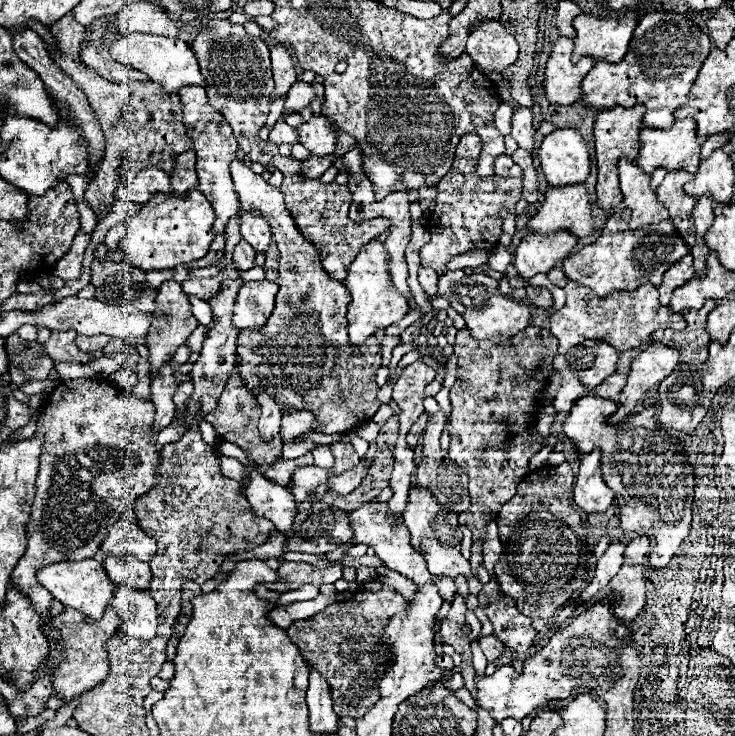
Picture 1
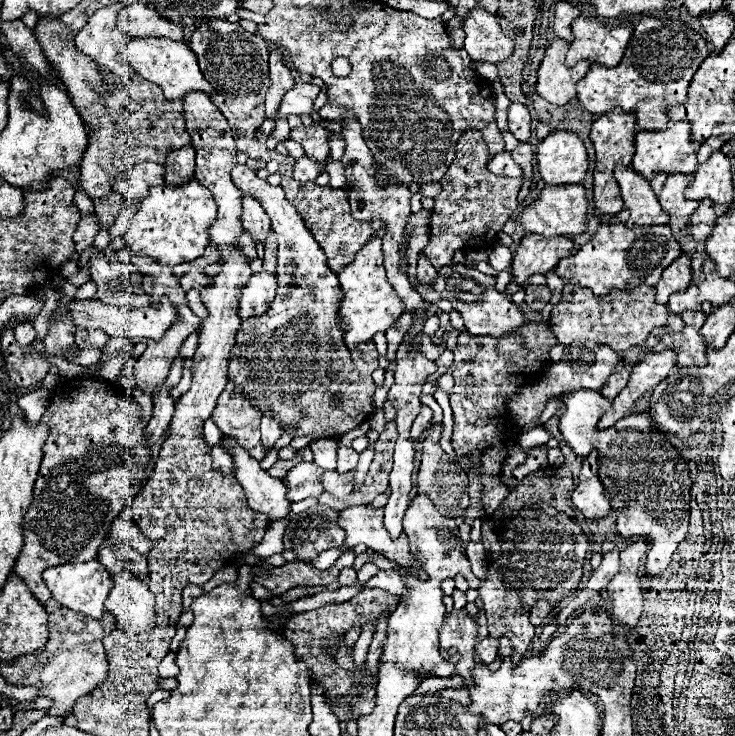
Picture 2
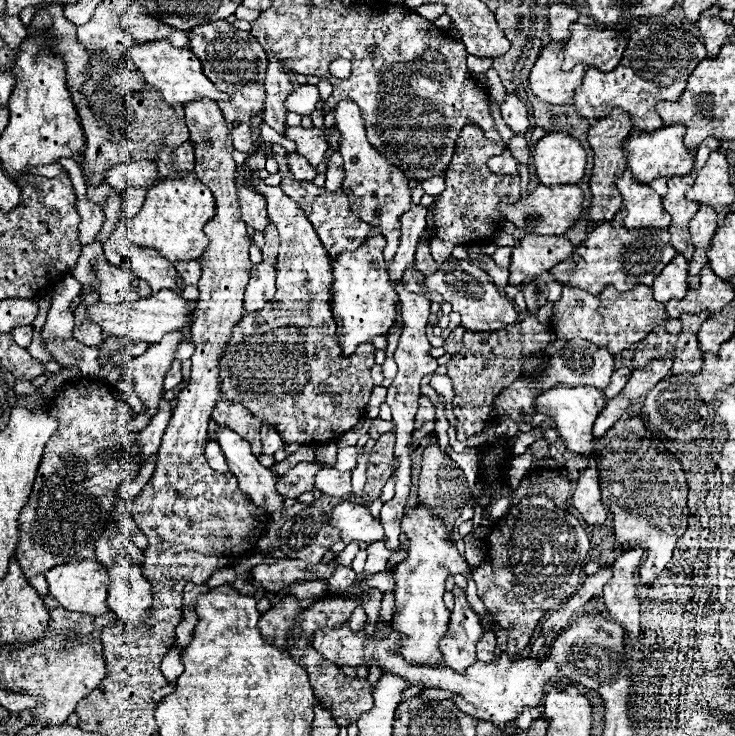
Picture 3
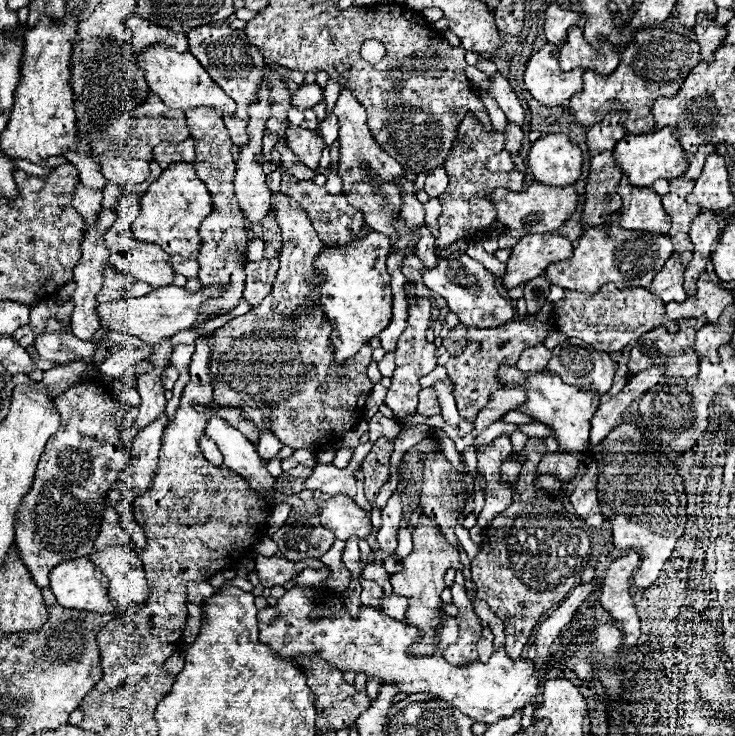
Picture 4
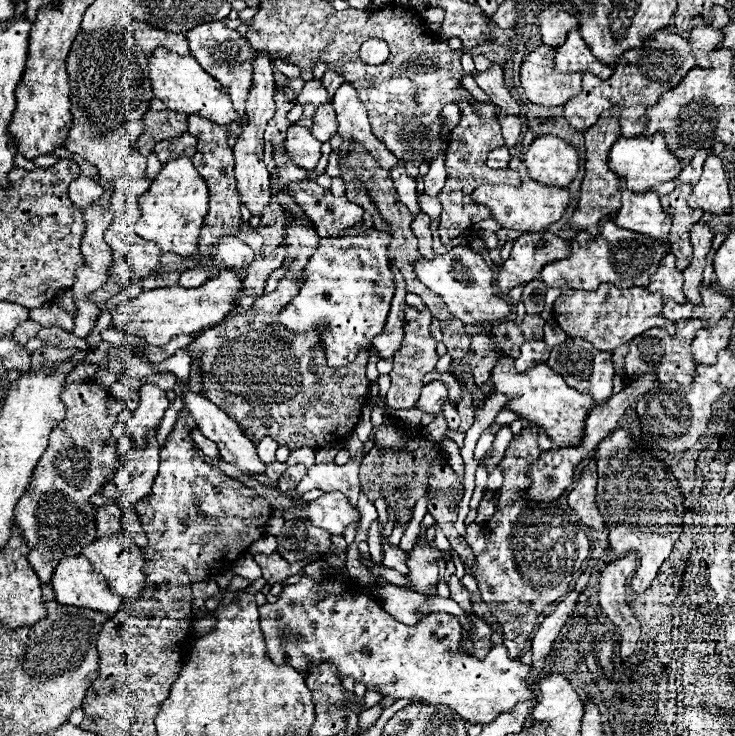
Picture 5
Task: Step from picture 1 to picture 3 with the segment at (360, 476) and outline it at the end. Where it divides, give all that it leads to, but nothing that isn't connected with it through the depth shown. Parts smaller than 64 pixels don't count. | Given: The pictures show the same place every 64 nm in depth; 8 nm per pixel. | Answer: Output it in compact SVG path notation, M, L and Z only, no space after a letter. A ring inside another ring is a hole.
M322 468L316 478L314 478L316 488L322 494L344 498L352 494L352 484L350 484L350 472L338 472L336 468Z

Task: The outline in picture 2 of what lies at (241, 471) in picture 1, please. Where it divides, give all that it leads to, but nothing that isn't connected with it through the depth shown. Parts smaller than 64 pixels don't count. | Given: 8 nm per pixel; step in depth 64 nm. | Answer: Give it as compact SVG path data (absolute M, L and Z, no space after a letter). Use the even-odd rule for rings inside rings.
M212 446L212 466L216 468L216 472L224 472L224 474L232 474L234 476L234 462L232 456L222 448L222 446Z

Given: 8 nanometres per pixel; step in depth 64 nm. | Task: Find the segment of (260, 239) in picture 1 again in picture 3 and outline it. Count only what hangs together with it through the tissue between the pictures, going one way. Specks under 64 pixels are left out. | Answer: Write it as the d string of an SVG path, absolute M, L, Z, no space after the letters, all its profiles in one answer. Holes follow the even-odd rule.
M238 186L238 198L240 198L240 208L242 208L242 220L246 222L246 226L256 232L264 232L268 226L264 196L256 194L254 190L246 186Z

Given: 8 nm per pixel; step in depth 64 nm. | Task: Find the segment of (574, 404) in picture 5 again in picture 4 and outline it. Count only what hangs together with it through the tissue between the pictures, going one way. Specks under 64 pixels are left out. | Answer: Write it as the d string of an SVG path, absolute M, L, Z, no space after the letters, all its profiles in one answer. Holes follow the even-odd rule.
M504 366L498 372L500 382L504 386L522 386L528 392L528 400L520 408L528 416L538 418L546 426L554 430L554 438L558 440L560 446L568 446L566 452L586 452L588 450L588 440L590 440L590 420L596 408L600 406L600 396L596 390L580 390L578 386L564 384L558 376L552 376L550 372L536 372L532 376L524 376L520 370Z

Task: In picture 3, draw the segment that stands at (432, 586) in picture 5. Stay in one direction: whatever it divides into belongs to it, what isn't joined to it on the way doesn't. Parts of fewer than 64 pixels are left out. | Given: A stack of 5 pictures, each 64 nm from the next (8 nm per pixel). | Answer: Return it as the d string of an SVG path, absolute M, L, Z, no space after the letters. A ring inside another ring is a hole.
M418 502L418 506L410 508L402 518L402 532L410 540L408 556L394 568L396 578L396 614L392 618L392 628L406 636L396 648L396 652L408 664L420 666L444 666L444 656L438 650L438 642L444 636L448 618L446 618L446 604L442 602L444 582L448 576L464 574L472 578L472 570L468 568L464 556L456 548L458 534L448 530L444 522L434 516L426 504Z

